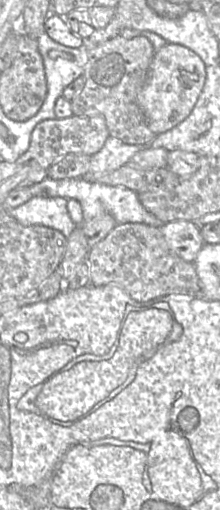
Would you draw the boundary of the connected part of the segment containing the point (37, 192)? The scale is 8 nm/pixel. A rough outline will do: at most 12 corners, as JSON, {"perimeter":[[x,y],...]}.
{"perimeter":[[44,179],[32,197],[79,201],[84,221],[109,214],[117,224],[164,223],[138,193],[85,179]]}

